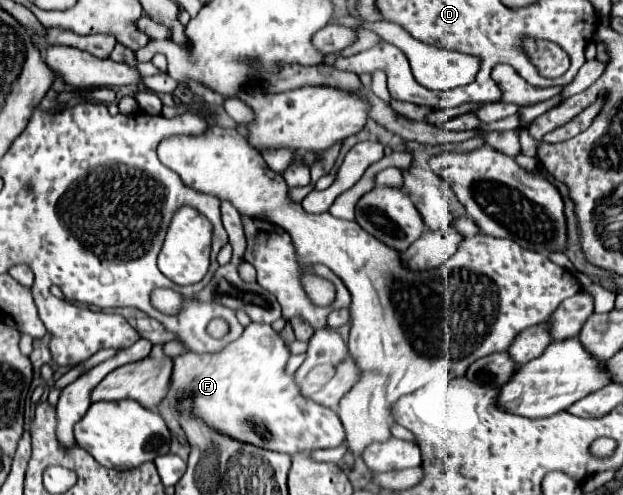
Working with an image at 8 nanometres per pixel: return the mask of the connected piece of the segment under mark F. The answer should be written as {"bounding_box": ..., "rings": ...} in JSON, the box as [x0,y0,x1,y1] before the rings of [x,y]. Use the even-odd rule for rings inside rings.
{"bounding_box":[171,324,345,454],"rings":[[[249,324],[241,338],[227,344],[219,354],[185,352],[173,362],[171,396],[173,402],[187,392],[191,404],[189,416],[213,426],[211,430],[227,434],[239,442],[283,454],[303,450],[335,448],[345,440],[339,416],[317,402],[301,396],[293,376],[285,374],[289,348],[269,324]]]}

